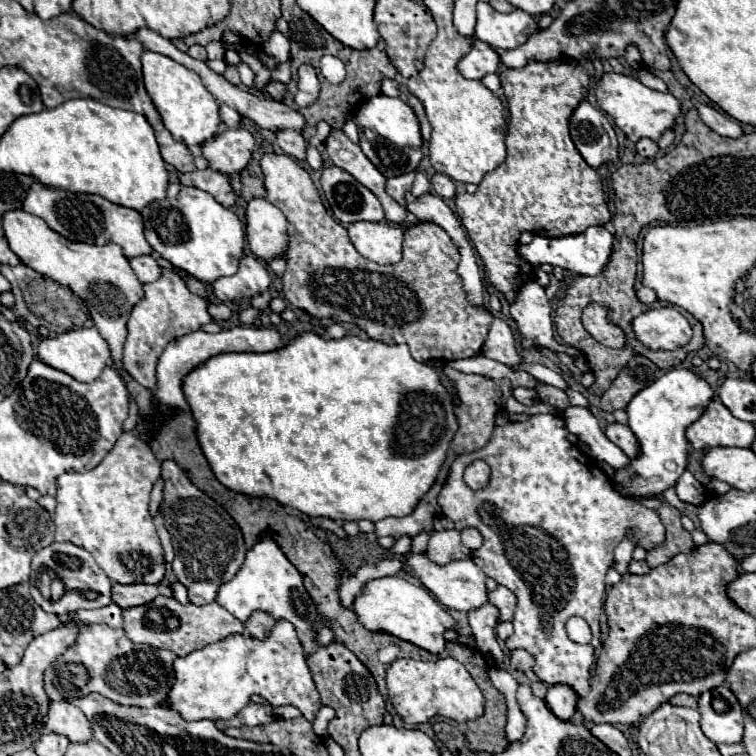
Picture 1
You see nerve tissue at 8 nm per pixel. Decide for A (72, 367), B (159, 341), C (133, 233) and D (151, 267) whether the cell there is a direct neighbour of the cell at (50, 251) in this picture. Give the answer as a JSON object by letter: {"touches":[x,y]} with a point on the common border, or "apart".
{"A":{"touches":[104,340]},"B":{"touches":[126,327]},"C":{"touches":[75,240]},"D":{"touches":[134,272]}}

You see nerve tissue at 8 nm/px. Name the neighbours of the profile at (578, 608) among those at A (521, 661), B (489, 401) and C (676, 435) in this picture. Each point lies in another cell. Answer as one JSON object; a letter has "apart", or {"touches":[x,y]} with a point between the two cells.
{"A":{"touches":[529,653]},"B":{"touches":[479,448]},"C":{"touches":[629,496]}}

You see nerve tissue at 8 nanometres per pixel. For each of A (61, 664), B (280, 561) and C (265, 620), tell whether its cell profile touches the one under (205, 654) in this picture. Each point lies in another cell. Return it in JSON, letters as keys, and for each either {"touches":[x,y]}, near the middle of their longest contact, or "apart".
{"A":{"touches":[174,681]},"B":{"touches":[296,633]},"C":{"touches":[262,637]}}

